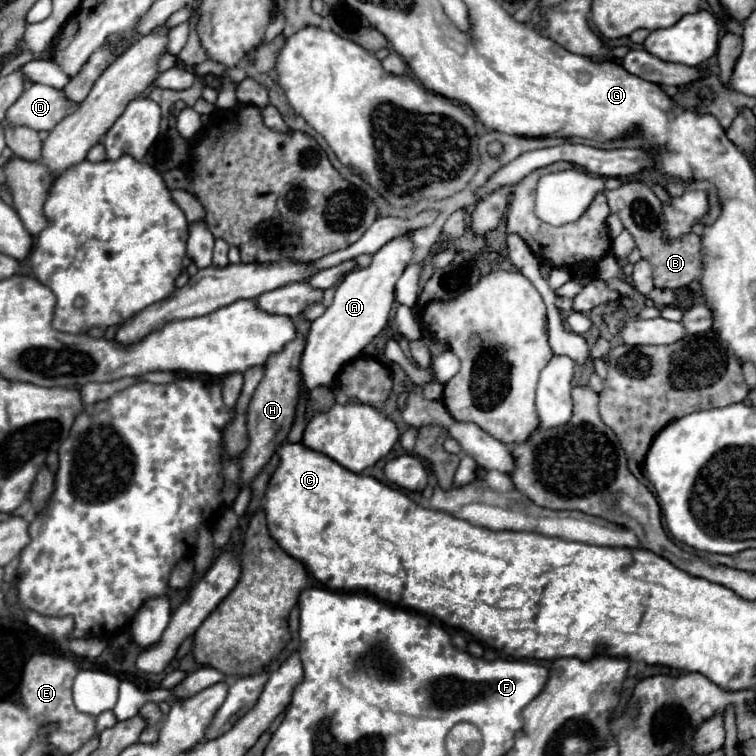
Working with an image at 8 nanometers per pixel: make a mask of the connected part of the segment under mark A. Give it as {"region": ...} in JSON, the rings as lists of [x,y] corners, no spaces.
{"region":[[[400,236],[384,244],[372,256],[372,264],[368,268],[354,268],[340,280],[332,306],[328,306],[326,312],[312,322],[308,332],[306,350],[300,362],[300,386],[306,392],[318,386],[332,388],[342,368],[350,364],[354,358],[358,358],[362,350],[382,332],[390,316],[388,312],[394,304],[396,280],[410,264],[410,258],[412,244],[406,240],[406,236]]]}

